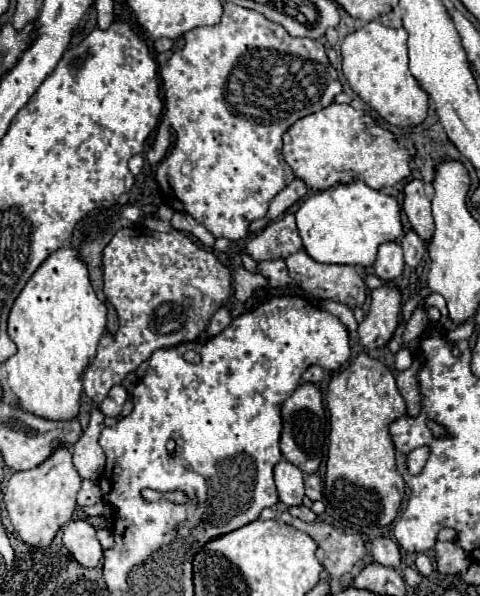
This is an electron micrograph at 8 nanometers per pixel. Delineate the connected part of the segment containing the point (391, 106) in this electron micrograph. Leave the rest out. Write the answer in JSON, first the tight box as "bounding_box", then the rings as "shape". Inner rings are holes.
{"bounding_box":[341,21,429,127],"shape":[[[369,21],[363,27],[349,33],[341,43],[343,75],[351,89],[375,109],[387,123],[399,127],[419,125],[427,117],[429,95],[421,89],[419,81],[407,67],[407,35],[405,29],[393,29],[381,21]]]}

